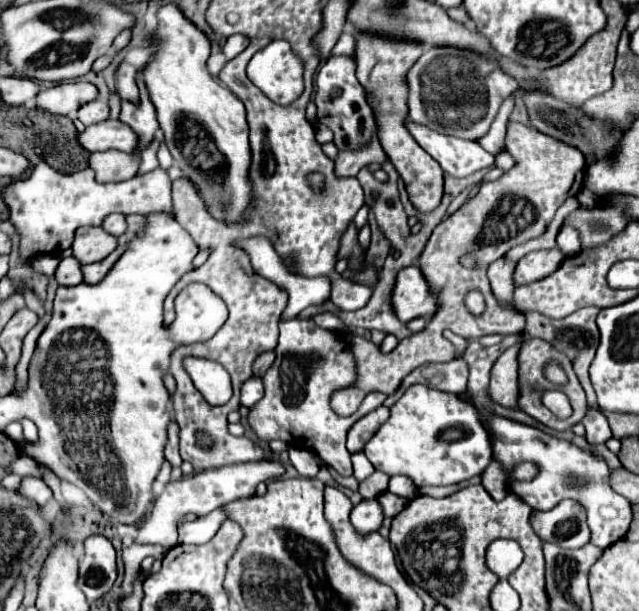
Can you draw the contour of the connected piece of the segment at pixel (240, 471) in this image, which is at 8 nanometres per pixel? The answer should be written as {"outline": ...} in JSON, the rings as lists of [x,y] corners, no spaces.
{"outline":[[[254,461],[254,463],[238,463],[238,465],[228,465],[222,469],[208,469],[202,473],[196,473],[194,477],[182,479],[182,481],[170,481],[166,483],[162,495],[154,501],[152,511],[148,513],[146,521],[138,529],[136,543],[140,545],[162,545],[164,549],[172,549],[178,543],[178,533],[176,525],[186,513],[196,513],[196,515],[206,515],[214,509],[218,509],[224,503],[242,499],[242,497],[252,497],[256,493],[256,485],[264,479],[276,479],[284,473],[284,467],[274,461]]]}

